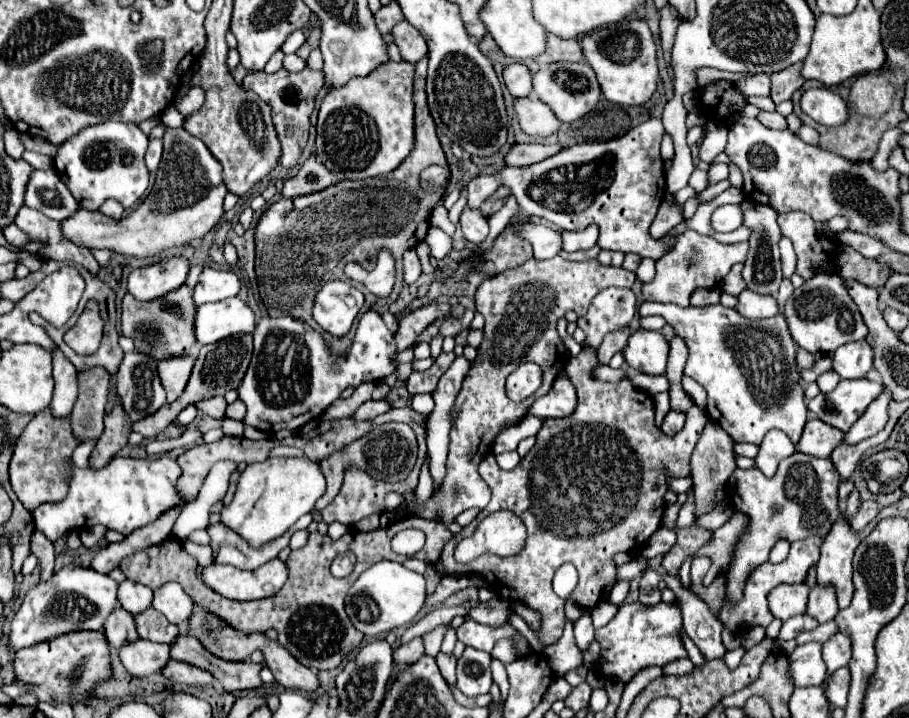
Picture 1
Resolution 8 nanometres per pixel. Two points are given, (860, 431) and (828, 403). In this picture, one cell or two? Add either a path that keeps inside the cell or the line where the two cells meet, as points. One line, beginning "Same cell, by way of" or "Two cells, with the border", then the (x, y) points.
Two cells, with the border (845, 433), (853, 427), (853, 424), (857, 423), (857, 420), (861, 419), (869, 404), (872, 404), (873, 400), (876, 400), (883, 393), (884, 388)

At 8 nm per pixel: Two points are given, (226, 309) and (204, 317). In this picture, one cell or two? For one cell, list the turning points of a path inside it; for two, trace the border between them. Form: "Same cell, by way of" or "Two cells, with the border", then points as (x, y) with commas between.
Same cell, by way of (215, 317)

